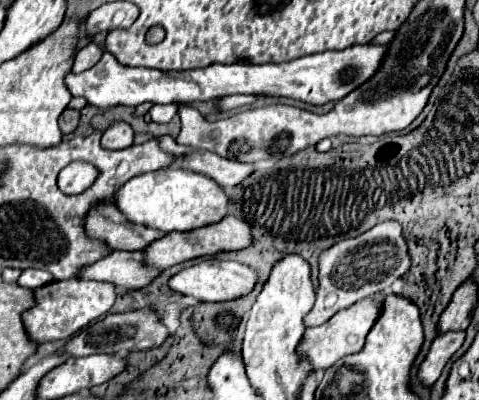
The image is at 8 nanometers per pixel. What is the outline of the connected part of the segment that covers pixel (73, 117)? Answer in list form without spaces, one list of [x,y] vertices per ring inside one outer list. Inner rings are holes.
[[[66,108],[62,112],[62,116],[60,116],[60,130],[62,130],[62,134],[72,134],[76,130],[76,126],[78,126],[78,120],[80,120],[80,112]]]

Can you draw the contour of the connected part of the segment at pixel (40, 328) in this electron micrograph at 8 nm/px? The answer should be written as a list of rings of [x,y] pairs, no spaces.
[[[70,278],[62,282],[50,282],[44,288],[34,290],[34,294],[36,294],[36,306],[24,312],[22,320],[30,338],[42,344],[48,340],[70,338],[88,324],[96,322],[100,316],[104,316],[116,300],[116,286],[108,282]]]

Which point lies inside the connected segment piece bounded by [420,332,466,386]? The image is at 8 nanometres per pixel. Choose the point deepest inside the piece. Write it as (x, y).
(446, 345)

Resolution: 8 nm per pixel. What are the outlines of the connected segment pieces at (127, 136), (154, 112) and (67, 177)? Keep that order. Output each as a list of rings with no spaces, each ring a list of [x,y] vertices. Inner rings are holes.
[[[116,122],[102,134],[102,148],[104,150],[124,150],[134,144],[134,132],[128,124]]]
[[[156,104],[156,106],[152,106],[152,110],[150,110],[148,114],[150,114],[152,122],[166,124],[166,122],[170,122],[172,116],[176,114],[176,108],[178,108],[178,104],[168,104],[168,106],[160,106],[160,104]]]
[[[72,162],[58,174],[58,188],[64,194],[82,194],[98,178],[98,168],[92,162]]]

